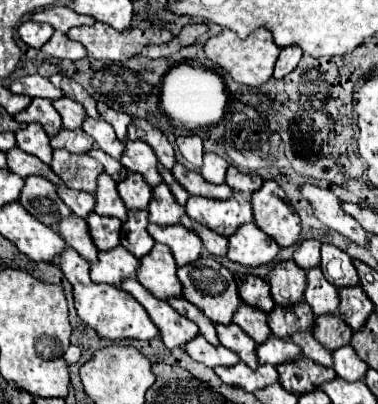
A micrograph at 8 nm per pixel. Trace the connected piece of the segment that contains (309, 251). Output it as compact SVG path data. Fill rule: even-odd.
M303 240L301 246L295 250L293 254L293 260L303 268L303 270L309 270L313 266L319 264L319 248L321 244L317 240Z

